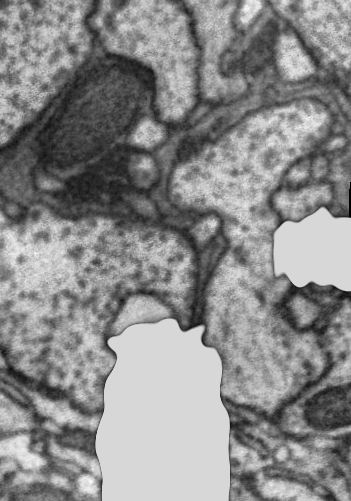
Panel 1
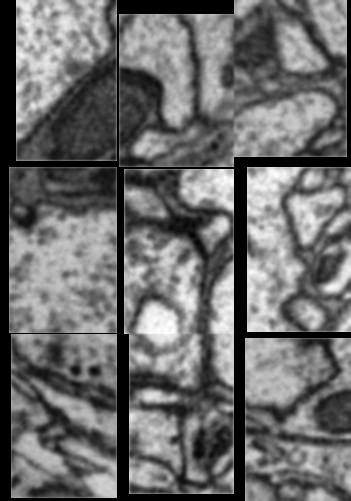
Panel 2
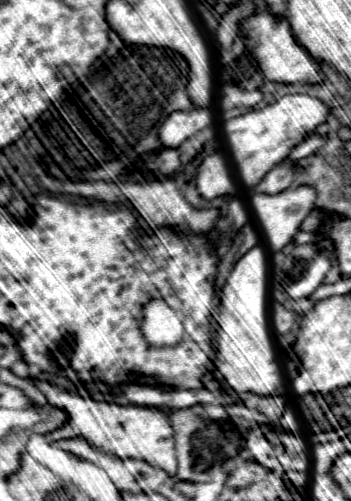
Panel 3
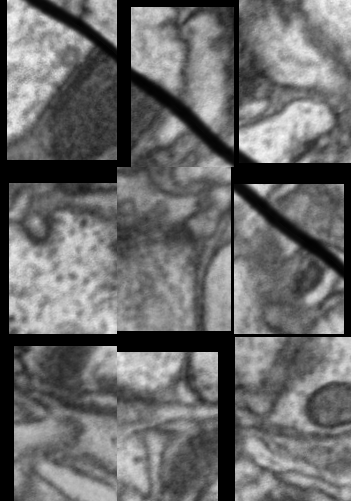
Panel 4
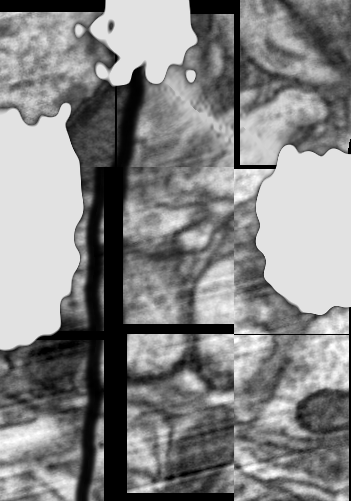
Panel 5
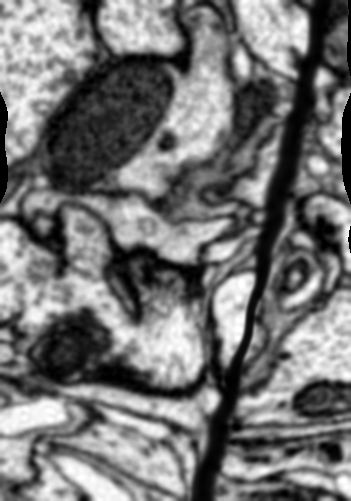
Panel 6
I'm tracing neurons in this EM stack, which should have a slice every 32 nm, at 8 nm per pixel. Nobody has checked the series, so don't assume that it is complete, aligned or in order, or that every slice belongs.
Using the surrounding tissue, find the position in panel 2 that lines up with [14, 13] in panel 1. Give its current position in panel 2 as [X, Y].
[31, 0]

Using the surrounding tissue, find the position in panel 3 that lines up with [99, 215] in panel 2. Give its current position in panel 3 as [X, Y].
[108, 218]

